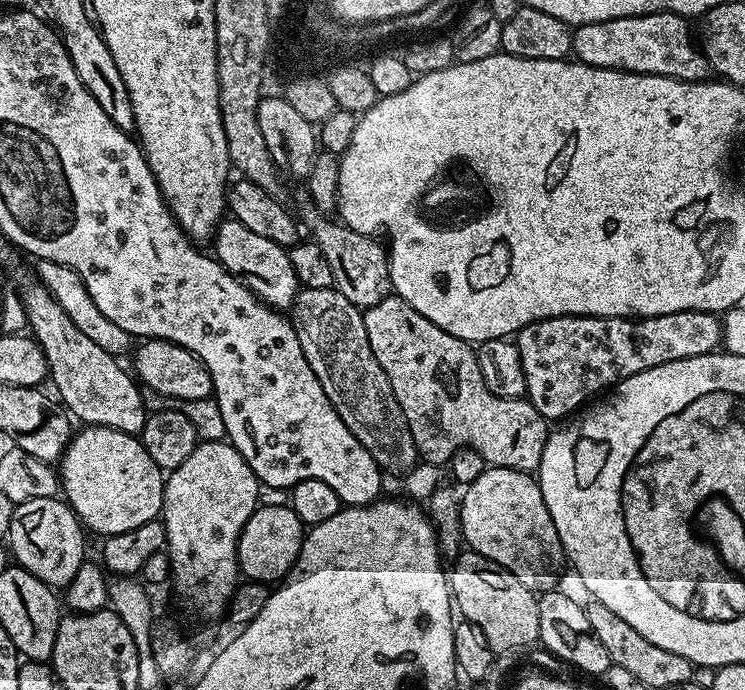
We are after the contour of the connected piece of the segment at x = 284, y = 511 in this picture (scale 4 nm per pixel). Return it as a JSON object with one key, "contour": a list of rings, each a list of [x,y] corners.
{"contour":[[[287,503],[257,507],[236,542],[236,562],[241,573],[252,582],[279,582],[294,566],[306,535],[306,525]]]}

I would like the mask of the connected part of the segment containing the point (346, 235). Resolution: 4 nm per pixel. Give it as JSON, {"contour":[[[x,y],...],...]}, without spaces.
{"contour":[[[311,202],[305,203],[303,227],[305,229],[308,227],[312,231],[311,241],[325,255],[326,262],[334,273],[335,289],[361,310],[377,305],[378,302],[391,295],[393,289],[385,245],[382,246],[377,237],[350,231],[342,222],[330,219],[332,218],[320,212]]]}

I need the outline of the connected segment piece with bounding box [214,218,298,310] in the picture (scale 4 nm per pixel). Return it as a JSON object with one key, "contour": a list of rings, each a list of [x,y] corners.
{"contour":[[[225,218],[220,221],[214,233],[215,244],[215,259],[219,260],[222,267],[231,276],[241,280],[258,299],[269,304],[271,308],[291,309],[292,299],[295,298],[298,291],[298,281],[294,274],[294,266],[290,266],[287,247],[254,234],[242,222],[233,218]]]}

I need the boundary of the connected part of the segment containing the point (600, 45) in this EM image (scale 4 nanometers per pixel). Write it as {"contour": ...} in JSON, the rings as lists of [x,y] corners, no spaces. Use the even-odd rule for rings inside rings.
{"contour":[[[651,12],[645,16],[627,16],[606,22],[579,25],[572,33],[572,50],[575,59],[581,64],[595,68],[616,68],[620,72],[641,72],[665,76],[675,80],[706,80],[710,69],[708,60],[698,47],[697,41],[688,33],[689,21],[677,12]]]}

